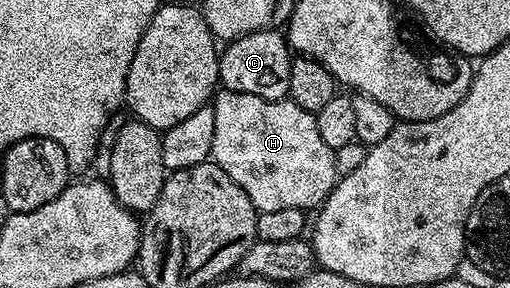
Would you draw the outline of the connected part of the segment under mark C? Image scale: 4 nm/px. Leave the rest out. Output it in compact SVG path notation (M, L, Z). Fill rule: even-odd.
M273 28L259 29L245 33L228 41L220 49L217 62L217 78L220 87L226 92L255 94L268 100L284 100L289 96L291 68L294 57L291 55L288 39Z

